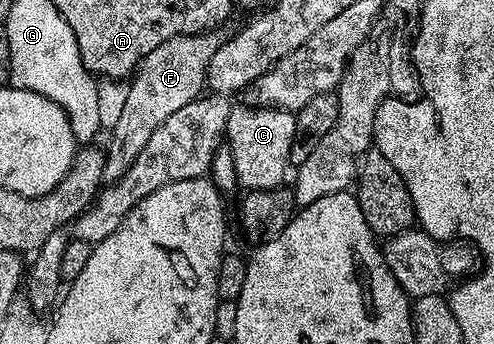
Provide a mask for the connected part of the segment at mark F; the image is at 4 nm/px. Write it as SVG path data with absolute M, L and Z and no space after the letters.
M215 31L182 33L161 43L161 47L153 47L153 51L145 55L127 85L125 107L121 116L109 131L111 142L105 145L104 182L110 183L125 175L153 131L156 131L173 111L178 111L191 100L197 100L204 92L209 63L221 44L221 37L217 34Z

